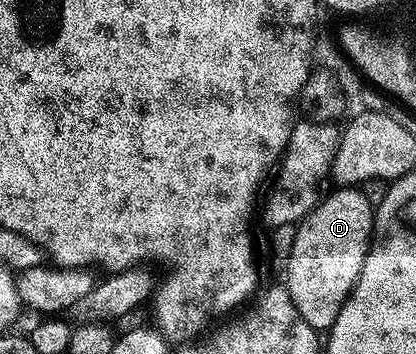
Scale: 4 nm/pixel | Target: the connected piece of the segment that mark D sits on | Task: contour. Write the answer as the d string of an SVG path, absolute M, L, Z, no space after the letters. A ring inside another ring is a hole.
M339 186L322 197L315 209L298 223L293 248L285 256L287 262L287 280L285 286L291 295L293 306L297 306L297 314L309 322L309 326L316 330L330 330L341 306L355 289L357 278L361 274L361 266L367 257L368 247L373 239L375 214L365 200L358 187Z

